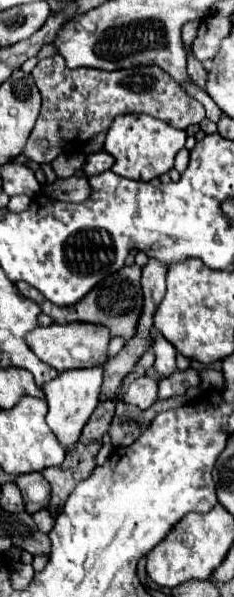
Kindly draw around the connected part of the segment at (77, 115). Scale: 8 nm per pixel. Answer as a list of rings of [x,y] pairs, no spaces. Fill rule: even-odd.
[[[53,56],[39,60],[31,76],[41,92],[43,104],[23,154],[39,164],[53,162],[71,142],[83,144],[99,132],[109,130],[115,116],[121,114],[149,114],[181,130],[199,124],[205,118],[203,104],[187,96],[185,90],[157,66],[137,66],[115,72],[95,68],[67,70],[63,58]]]

